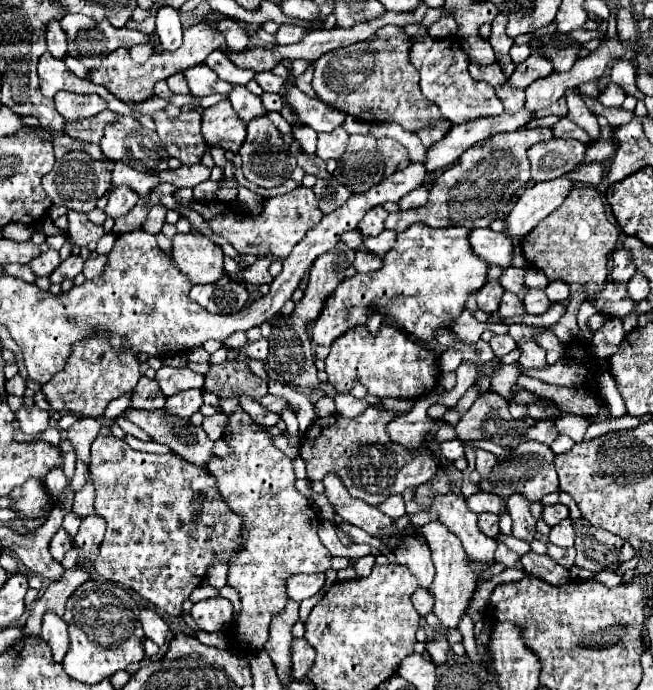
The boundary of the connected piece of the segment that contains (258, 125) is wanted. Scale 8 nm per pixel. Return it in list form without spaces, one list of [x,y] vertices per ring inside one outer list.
[[[255,119],[255,123],[247,125],[247,139],[243,143],[243,147],[239,149],[241,161],[243,161],[243,175],[247,181],[263,187],[263,189],[275,189],[279,185],[283,185],[293,169],[297,167],[297,159],[293,155],[289,155],[289,145],[283,141],[279,129],[267,119]]]

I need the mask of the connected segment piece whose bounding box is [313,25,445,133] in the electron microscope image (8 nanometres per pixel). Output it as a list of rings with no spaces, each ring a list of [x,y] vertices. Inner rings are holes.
[[[385,25],[365,41],[321,55],[315,63],[313,75],[315,93],[323,103],[347,111],[355,119],[367,123],[397,123],[411,133],[433,123],[443,123],[445,119],[439,107],[425,99],[419,89],[419,71],[415,71],[409,61],[411,41],[413,39],[403,27]]]

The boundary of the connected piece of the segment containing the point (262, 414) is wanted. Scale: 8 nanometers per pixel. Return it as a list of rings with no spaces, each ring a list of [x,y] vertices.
[[[239,399],[243,411],[247,411],[251,415],[251,419],[261,425],[261,427],[271,427],[271,425],[277,425],[281,421],[281,417],[277,413],[271,413],[271,411],[265,411],[257,401],[251,401],[251,399]]]

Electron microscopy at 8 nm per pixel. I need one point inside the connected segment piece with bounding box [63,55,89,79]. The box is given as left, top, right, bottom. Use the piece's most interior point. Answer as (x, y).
(73, 64)

